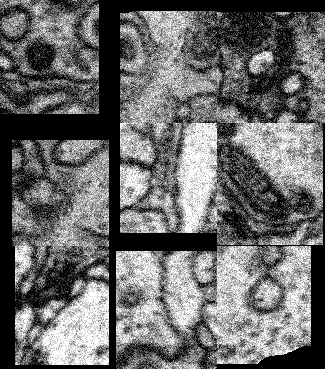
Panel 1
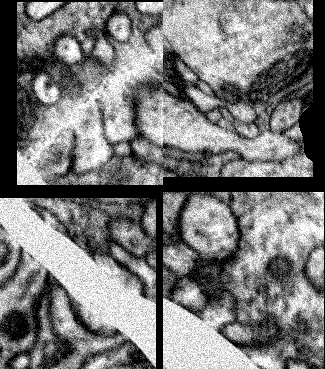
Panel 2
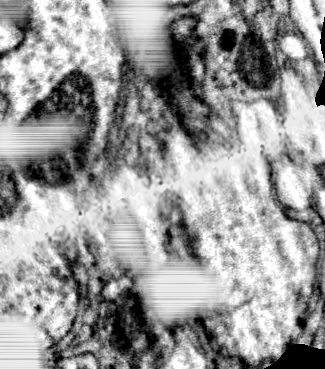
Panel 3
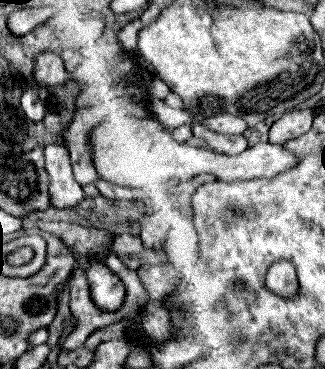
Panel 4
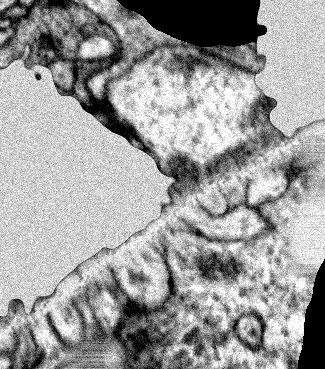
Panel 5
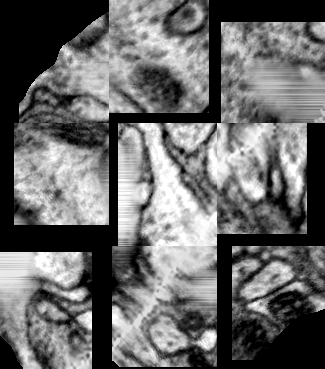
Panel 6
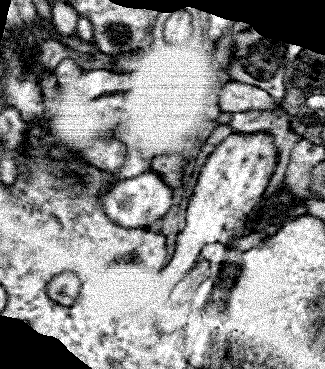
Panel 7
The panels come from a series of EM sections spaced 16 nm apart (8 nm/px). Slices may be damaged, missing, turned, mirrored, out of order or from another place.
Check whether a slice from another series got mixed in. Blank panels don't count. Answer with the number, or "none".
3

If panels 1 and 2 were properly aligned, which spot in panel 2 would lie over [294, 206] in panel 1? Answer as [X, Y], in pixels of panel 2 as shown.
[302, 42]

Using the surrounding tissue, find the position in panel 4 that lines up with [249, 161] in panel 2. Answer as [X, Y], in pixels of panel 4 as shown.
[226, 183]

